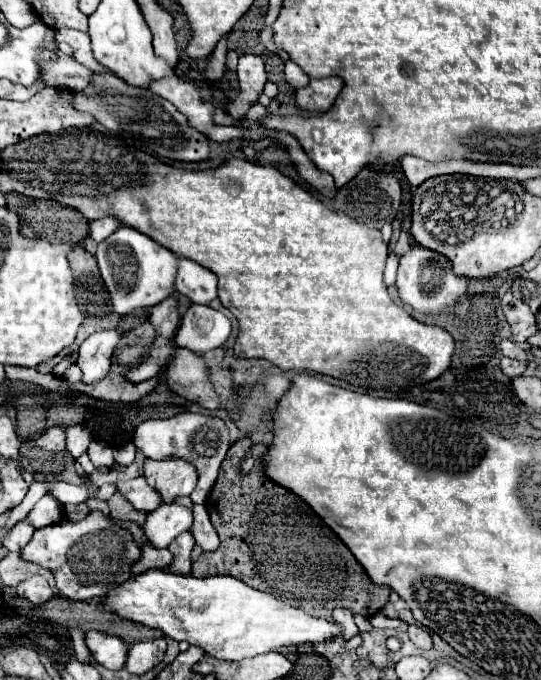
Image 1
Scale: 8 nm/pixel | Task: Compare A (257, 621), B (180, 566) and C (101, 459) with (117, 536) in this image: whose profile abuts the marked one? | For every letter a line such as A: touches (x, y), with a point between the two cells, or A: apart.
A: touches (117, 586)
B: apart
C: apart

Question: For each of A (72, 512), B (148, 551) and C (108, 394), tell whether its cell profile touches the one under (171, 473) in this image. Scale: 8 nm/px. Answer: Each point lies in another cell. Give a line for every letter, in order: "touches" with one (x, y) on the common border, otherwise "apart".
A: apart
B: apart
C: apart

